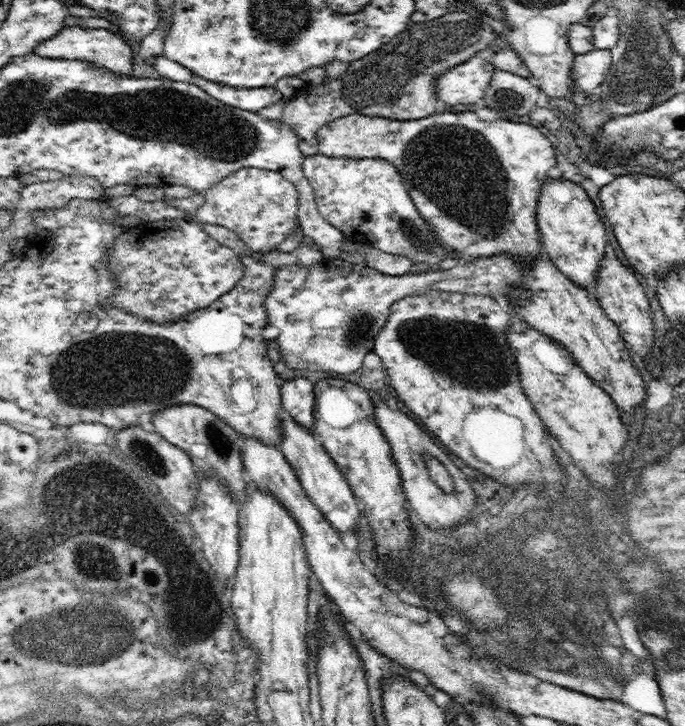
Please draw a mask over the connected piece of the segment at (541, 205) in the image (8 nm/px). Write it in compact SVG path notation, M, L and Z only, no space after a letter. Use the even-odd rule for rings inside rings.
M546 176L538 198L536 224L542 235L542 248L547 258L574 284L585 288L595 298L600 260L605 254L606 232L588 193L571 180Z

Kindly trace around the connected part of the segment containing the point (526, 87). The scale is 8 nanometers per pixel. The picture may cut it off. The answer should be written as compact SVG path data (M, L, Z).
M496 69L483 98L488 108L511 121L513 116L524 116L536 107L539 92L540 88L530 85L526 77Z

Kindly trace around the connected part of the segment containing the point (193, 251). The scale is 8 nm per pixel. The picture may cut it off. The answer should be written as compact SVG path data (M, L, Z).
M182 217L141 222L141 225L128 229L122 227L122 234L112 242L107 260L106 267L120 288L104 303L112 303L118 309L130 311L132 316L156 323L175 321L185 314L210 306L223 294L230 292L244 276L244 263L237 251L222 246L202 228L202 222L194 219L188 222Z

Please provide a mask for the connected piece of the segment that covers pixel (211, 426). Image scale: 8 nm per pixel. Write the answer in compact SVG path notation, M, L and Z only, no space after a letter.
M176 404L158 412L153 410L151 420L155 432L159 432L168 442L188 453L194 466L204 475L216 477L220 483L224 483L235 500L242 503L247 493L247 483L242 479L242 446L245 436L238 434L207 408L195 404Z

